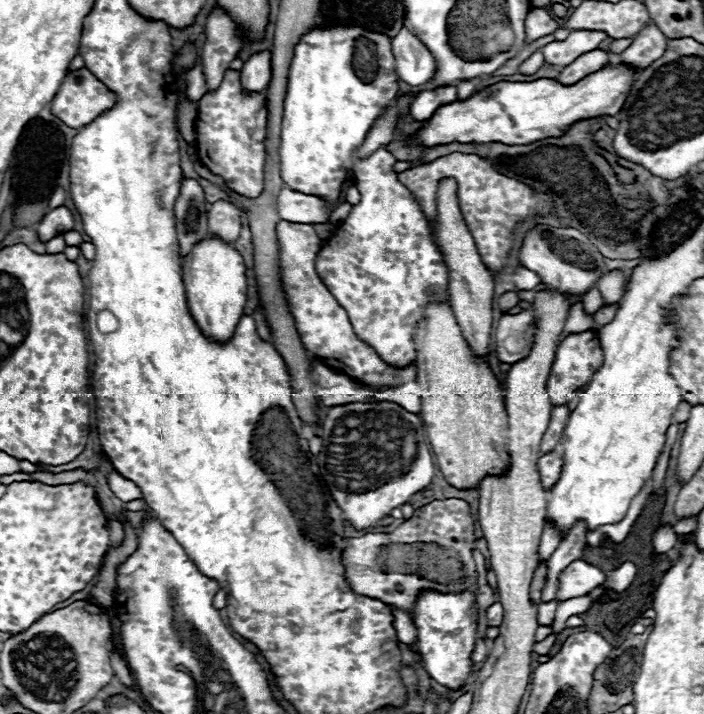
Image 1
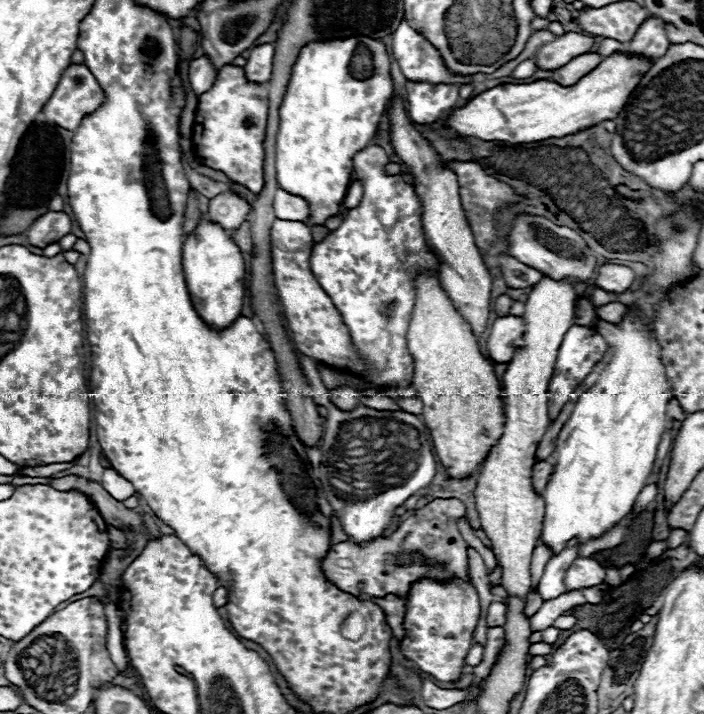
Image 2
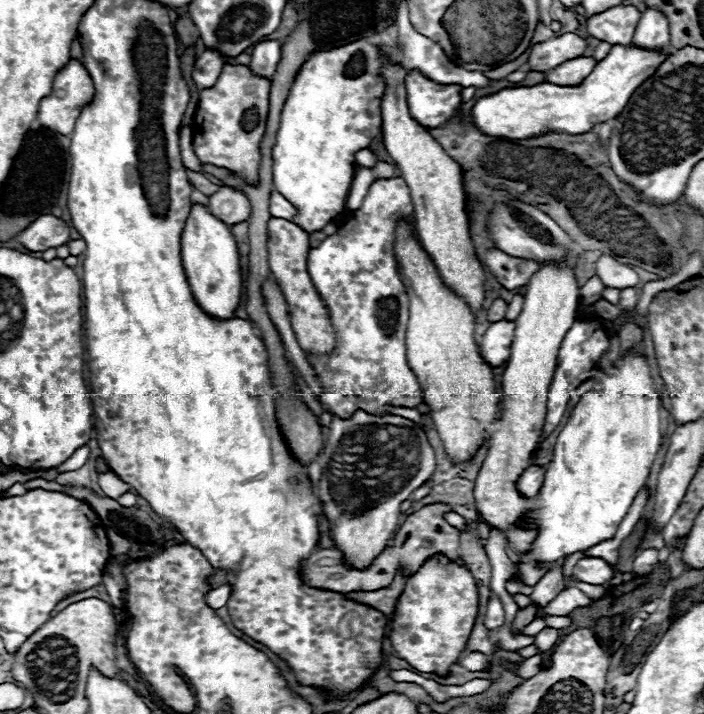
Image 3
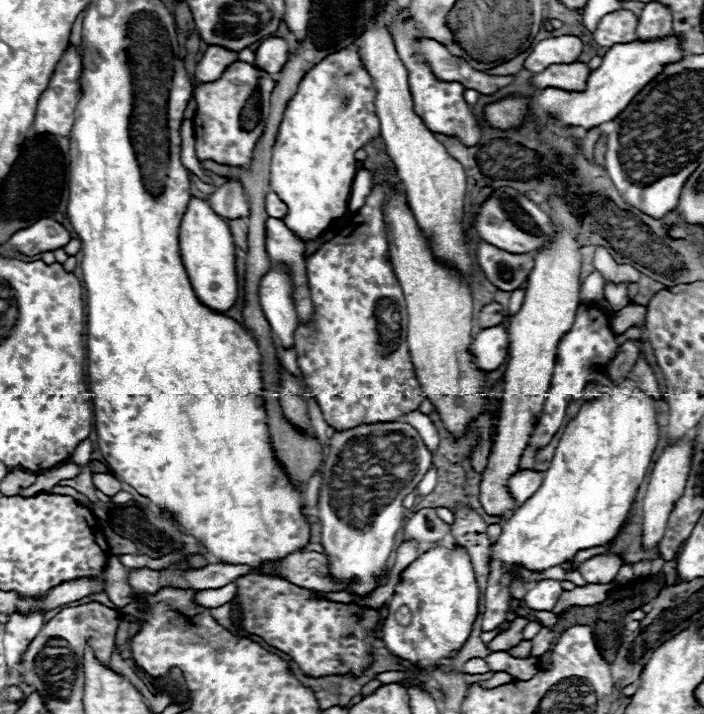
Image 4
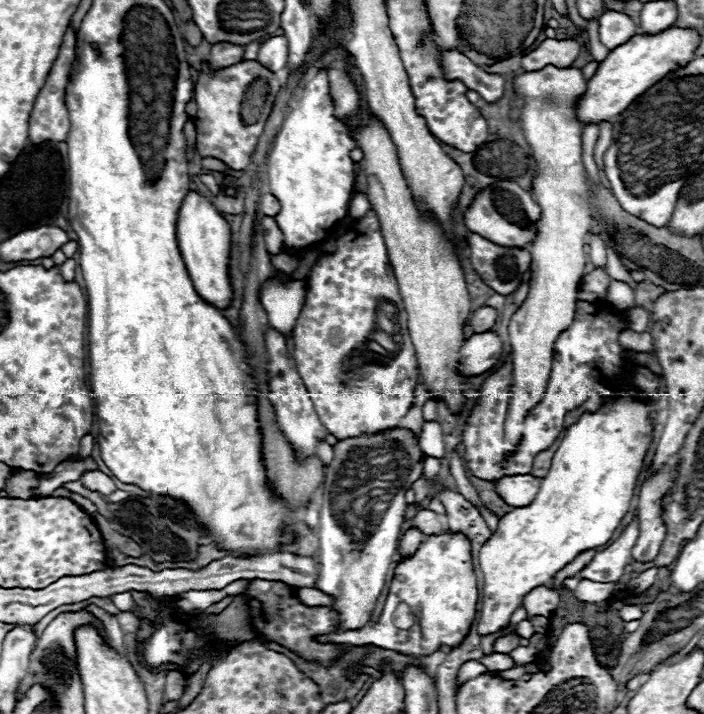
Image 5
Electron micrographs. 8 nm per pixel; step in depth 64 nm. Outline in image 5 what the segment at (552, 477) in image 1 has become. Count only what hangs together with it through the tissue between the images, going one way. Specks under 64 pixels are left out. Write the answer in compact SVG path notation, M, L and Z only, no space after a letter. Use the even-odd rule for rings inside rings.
M520 474L520 476L504 476L496 482L496 494L510 506L526 506L532 502L540 488L542 478L536 478L532 474Z

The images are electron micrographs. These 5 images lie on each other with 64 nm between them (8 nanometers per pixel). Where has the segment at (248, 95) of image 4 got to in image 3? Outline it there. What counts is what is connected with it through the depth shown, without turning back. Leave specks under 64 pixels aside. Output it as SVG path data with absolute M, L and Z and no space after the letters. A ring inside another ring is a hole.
M226 64L212 88L200 90L198 108L192 122L194 152L202 164L214 164L242 176L248 184L258 184L260 140L266 130L270 80L254 76L248 66Z

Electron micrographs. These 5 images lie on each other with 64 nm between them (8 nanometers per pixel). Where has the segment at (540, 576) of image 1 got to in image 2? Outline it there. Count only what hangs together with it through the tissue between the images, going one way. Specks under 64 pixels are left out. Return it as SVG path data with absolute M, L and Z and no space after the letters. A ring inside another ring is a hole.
M534 588L530 594L528 594L528 600L526 600L526 608L524 608L524 612L528 614L528 616L534 616L536 612L538 612L538 608L542 606L542 598L540 598L540 594L538 594L538 588Z

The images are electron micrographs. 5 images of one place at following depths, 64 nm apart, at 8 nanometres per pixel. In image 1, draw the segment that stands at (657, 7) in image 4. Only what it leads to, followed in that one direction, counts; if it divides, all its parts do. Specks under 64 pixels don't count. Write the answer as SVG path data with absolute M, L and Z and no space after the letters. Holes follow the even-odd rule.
M650 24L636 34L634 42L622 54L618 54L618 62L630 64L640 72L648 68L652 60L658 60L664 54L664 50L666 50L664 34L658 30L658 26Z

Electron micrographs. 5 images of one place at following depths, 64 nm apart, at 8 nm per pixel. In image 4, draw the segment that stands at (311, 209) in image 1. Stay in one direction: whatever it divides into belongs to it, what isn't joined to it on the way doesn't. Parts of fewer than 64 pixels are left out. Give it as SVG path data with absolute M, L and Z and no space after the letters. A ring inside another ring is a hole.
M268 192L266 194L266 212L268 212L268 216L272 216L272 218L282 218L282 216L286 216L288 214L288 206L276 196L276 192Z

